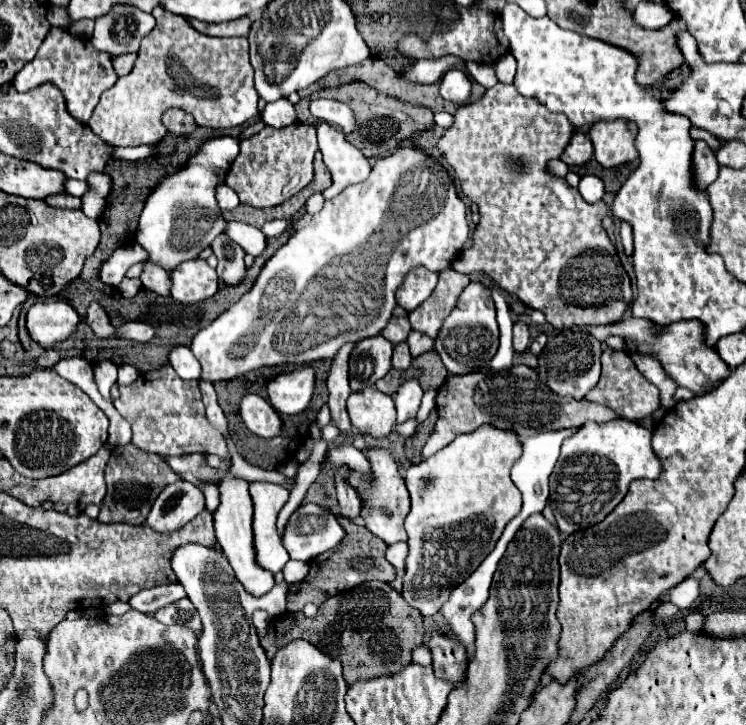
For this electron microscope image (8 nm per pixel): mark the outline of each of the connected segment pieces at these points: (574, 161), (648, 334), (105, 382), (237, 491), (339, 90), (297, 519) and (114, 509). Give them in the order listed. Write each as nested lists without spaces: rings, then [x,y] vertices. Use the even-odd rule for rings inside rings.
[[[576,131],[572,135],[568,147],[560,155],[560,159],[566,165],[584,165],[584,163],[588,163],[592,153],[594,153],[594,147],[592,147],[592,141],[588,139],[588,135],[584,135],[582,131]]]
[[[626,317],[626,319],[618,321],[616,325],[610,325],[610,327],[594,327],[592,333],[600,341],[604,341],[608,335],[620,335],[624,339],[634,341],[638,353],[650,355],[650,357],[658,359],[662,363],[664,371],[668,373],[668,377],[672,377],[678,387],[686,387],[686,389],[694,391],[698,397],[704,395],[704,393],[708,393],[710,387],[716,381],[724,381],[730,375],[730,367],[724,361],[720,361],[718,351],[714,347],[706,345],[704,323],[698,321],[698,319],[678,321],[678,323],[662,327],[658,331],[658,327],[652,325],[652,321],[648,321],[648,319]]]
[[[102,361],[96,365],[94,369],[94,377],[96,377],[96,385],[102,393],[104,399],[112,401],[111,388],[116,383],[116,373],[118,373],[118,367],[112,363],[112,361]]]
[[[224,477],[220,483],[220,505],[214,511],[214,529],[218,545],[222,547],[226,559],[230,561],[230,567],[236,573],[236,579],[244,585],[244,589],[252,597],[262,597],[274,587],[274,575],[264,569],[256,561],[256,549],[254,549],[254,531],[252,531],[252,499],[248,493],[248,481],[236,479],[236,477]]]
[[[348,83],[348,85],[340,85],[340,87],[330,87],[330,89],[322,89],[318,93],[314,93],[308,99],[300,99],[296,103],[296,113],[298,113],[298,121],[300,123],[316,123],[316,119],[310,115],[308,111],[308,103],[316,97],[330,97],[330,99],[338,99],[346,105],[350,105],[354,109],[354,115],[358,119],[360,129],[346,135],[346,139],[350,143],[354,143],[364,155],[374,157],[374,155],[382,155],[386,151],[394,151],[396,147],[400,147],[402,143],[406,143],[410,139],[410,135],[420,133],[420,131],[428,131],[434,125],[434,113],[426,107],[418,107],[418,105],[410,105],[410,103],[402,103],[394,97],[382,95],[376,89],[368,87],[366,83]]]
[[[318,503],[300,505],[282,535],[282,543],[292,559],[310,561],[328,549],[334,549],[346,537],[338,517]]]
[[[148,455],[148,463],[142,463],[140,467],[130,465],[128,461],[114,463],[110,461],[106,467],[106,485],[108,493],[104,497],[104,505],[100,507],[98,521],[100,523],[128,523],[128,525],[142,525],[146,521],[148,509],[152,507],[152,501],[158,497],[158,493],[178,481],[180,477],[170,469],[164,457],[160,455]]]

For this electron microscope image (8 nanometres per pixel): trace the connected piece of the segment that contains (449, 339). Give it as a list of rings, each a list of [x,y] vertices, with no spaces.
[[[470,283],[462,291],[454,311],[446,317],[434,343],[438,355],[442,357],[442,363],[452,375],[466,375],[472,371],[480,371],[492,361],[492,357],[498,351],[498,323],[494,301],[484,285]]]

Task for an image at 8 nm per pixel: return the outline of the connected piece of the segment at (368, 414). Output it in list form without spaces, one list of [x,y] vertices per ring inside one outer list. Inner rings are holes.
[[[364,389],[348,397],[348,415],[352,427],[362,435],[384,439],[396,425],[396,409],[390,395],[378,389]]]

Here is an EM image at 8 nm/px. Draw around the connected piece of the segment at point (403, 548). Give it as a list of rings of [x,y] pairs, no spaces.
[[[396,543],[396,545],[390,545],[388,551],[386,551],[386,557],[388,561],[394,565],[396,569],[396,581],[404,577],[406,573],[406,555],[408,555],[408,545],[406,543]]]

